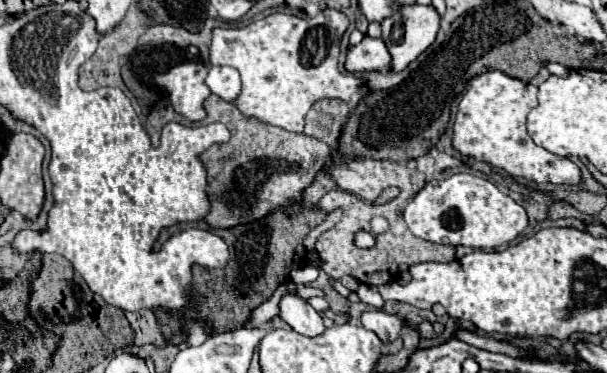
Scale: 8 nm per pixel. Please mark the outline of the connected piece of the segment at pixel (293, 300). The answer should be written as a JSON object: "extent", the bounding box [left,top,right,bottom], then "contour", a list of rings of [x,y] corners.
{"extent":[280,292,324,336],"contour":[[[286,292],[280,300],[280,318],[298,334],[318,336],[322,334],[324,324],[320,314],[296,292]]]}

